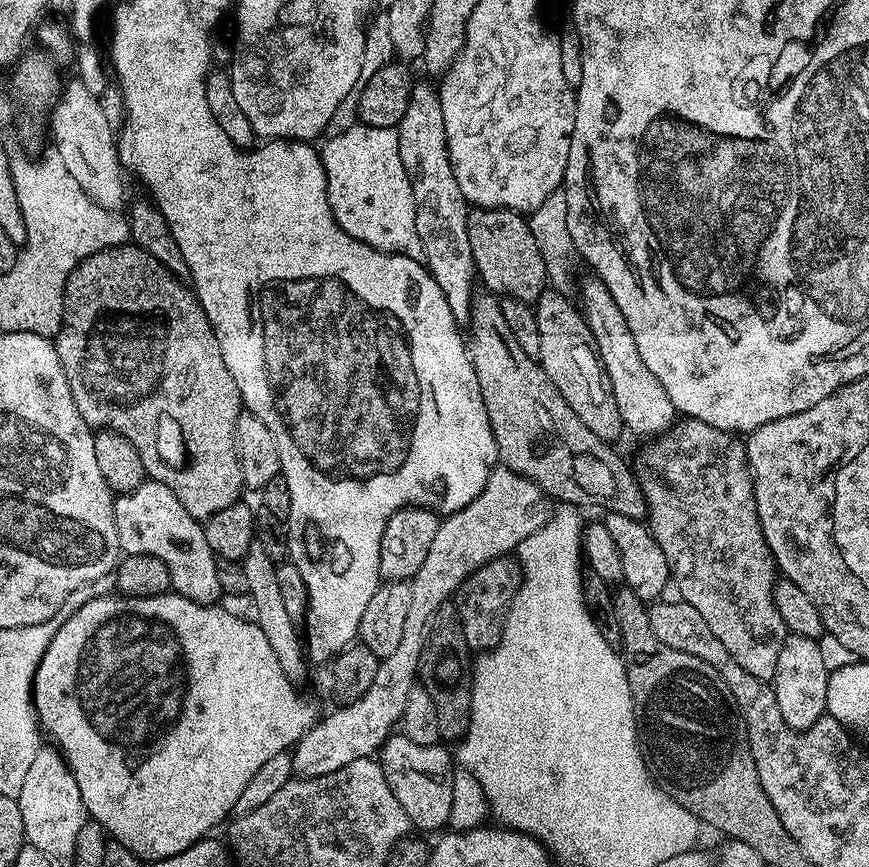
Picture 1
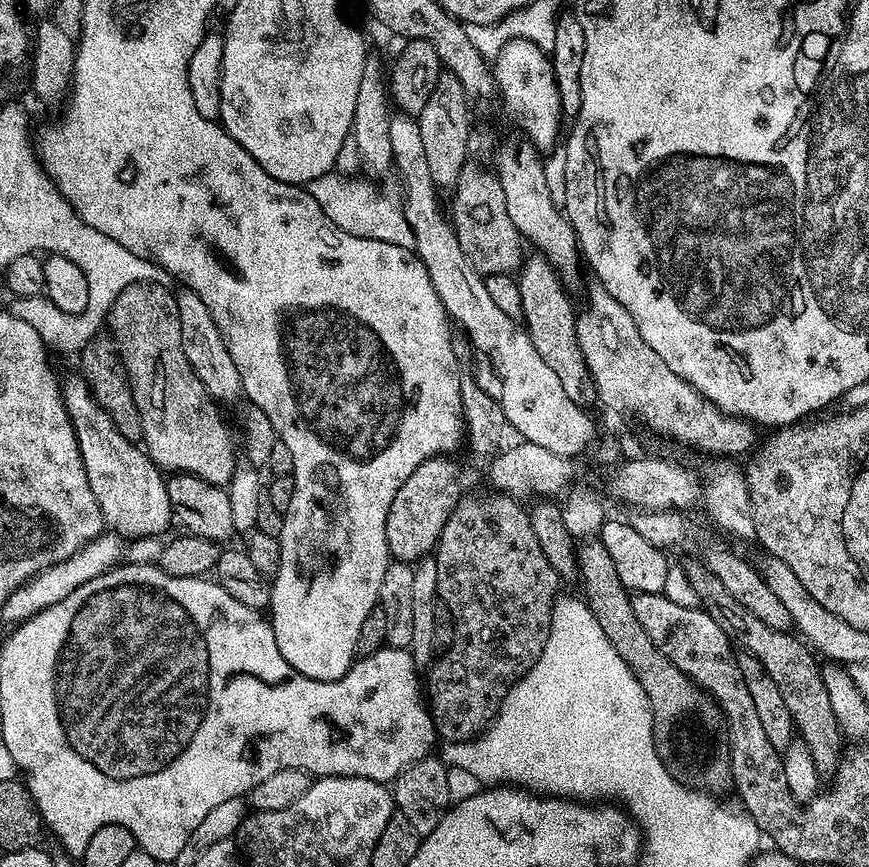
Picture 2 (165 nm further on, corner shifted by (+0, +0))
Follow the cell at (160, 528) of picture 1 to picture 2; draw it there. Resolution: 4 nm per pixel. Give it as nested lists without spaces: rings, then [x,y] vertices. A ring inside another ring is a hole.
[[[75,375],[68,381],[66,379],[63,381],[64,405],[76,431],[78,446],[82,450],[82,462],[86,466],[86,478],[90,478],[90,490],[94,490],[94,498],[102,510],[105,529],[121,538],[156,536],[159,532],[166,531],[171,524],[174,524],[174,515],[165,473],[156,467],[139,443],[122,438],[122,434],[118,434],[108,412],[102,410],[102,406],[98,406],[98,402],[92,396],[83,375]]]

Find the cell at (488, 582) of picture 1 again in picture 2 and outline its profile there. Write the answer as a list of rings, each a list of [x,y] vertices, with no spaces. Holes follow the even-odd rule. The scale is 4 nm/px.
[[[487,490],[480,492],[477,496],[461,495],[460,500],[454,506],[450,518],[440,535],[440,542],[435,549],[436,565],[438,566],[438,597],[443,604],[448,607],[450,614],[454,614],[454,642],[451,648],[443,653],[444,656],[433,663],[426,676],[426,700],[430,705],[432,713],[432,725],[436,728],[436,735],[441,741],[447,743],[464,742],[479,736],[487,729],[488,725],[496,719],[500,712],[500,707],[504,705],[504,699],[509,688],[525,676],[530,669],[538,662],[542,650],[546,646],[546,638],[550,634],[552,625],[552,606],[561,595],[562,581],[554,567],[550,566],[550,561],[542,552],[542,547],[538,544],[537,535],[534,534],[534,526],[531,525],[529,509],[523,508],[521,501],[514,496],[507,496],[505,492]]]

